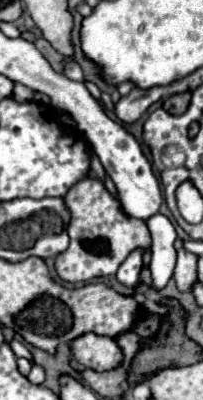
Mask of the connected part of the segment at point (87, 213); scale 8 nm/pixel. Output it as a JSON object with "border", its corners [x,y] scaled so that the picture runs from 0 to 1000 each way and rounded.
{"border":[[[429,438],[409,453],[379,453],[330,478],[310,503],[350,533],[350,553],[330,558],[340,618],[271,643],[271,678],[310,703],[399,708],[468,693],[557,688],[616,643],[635,643],[665,623],[744,623],[744,593],[714,553],[606,533],[586,498],[557,493],[468,438]]]}

